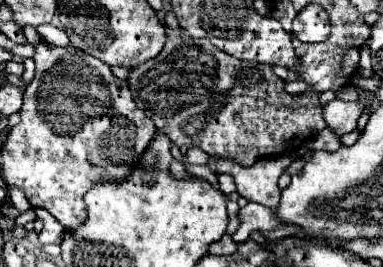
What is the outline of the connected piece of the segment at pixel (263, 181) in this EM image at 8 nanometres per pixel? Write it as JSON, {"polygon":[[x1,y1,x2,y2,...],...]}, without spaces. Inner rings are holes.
{"polygon":[[279,155,279,157,263,157,255,161,251,167,241,167,233,163,231,173,237,183,237,193,247,201,265,205,275,209,279,203,279,177,281,173,293,163,293,157]]}

